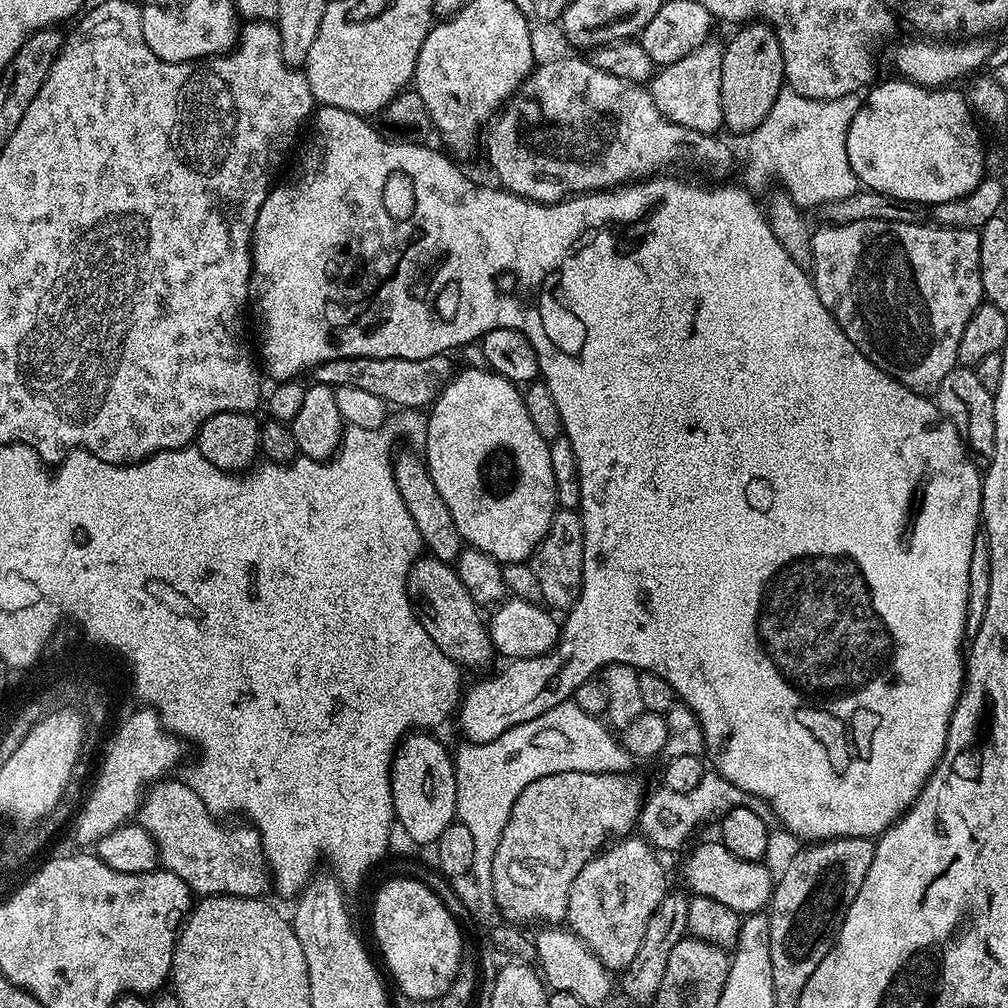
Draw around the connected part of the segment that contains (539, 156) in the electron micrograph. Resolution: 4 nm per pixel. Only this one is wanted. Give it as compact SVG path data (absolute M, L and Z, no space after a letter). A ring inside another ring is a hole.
M568 54L564 59L550 58L545 64L537 63L530 75L520 83L520 89L508 98L508 103L496 113L494 119L487 125L486 135L482 140L482 152L488 155L488 164L497 176L499 187L512 192L516 196L525 196L528 200L536 200L540 204L557 204L559 200L566 200L570 196L585 192L606 192L633 182L649 179L663 173L671 164L688 164L693 160L701 164L708 172L717 172L720 178L728 172L728 144L716 134L705 134L698 130L690 130L686 126L678 126L670 122L658 110L651 91L643 84L626 82L624 78L614 78L614 74L606 74L606 70L598 70L591 59L579 60L576 54Z

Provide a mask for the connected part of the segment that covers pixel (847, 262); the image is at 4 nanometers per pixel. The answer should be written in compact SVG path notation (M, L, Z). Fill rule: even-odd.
M854 221L816 228L812 234L810 275L822 306L878 370L902 382L911 392L931 397L942 378L957 367L958 342L966 322L984 300L978 262L980 233L974 228L942 228L931 223Z

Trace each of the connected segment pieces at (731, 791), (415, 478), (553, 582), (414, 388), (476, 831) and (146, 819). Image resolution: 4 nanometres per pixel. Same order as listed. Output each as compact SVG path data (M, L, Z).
M712 770L705 771L702 782L698 782L698 786L694 786L694 790L690 790L686 794L674 794L674 790L663 786L657 788L657 792L649 791L647 793L644 806L640 810L638 828L648 843L661 853L678 851L703 820L710 819L712 815L715 817L717 814L723 814L729 808L750 810L752 813L758 814L758 818L762 818L769 826L777 823L777 818L766 801L734 786L725 776Z
M397 451L392 462L392 473L398 492L402 494L402 500L406 502L406 508L414 518L414 526L418 526L418 534L424 539L424 548L437 560L455 562L466 545L458 534L458 526L454 526L450 506L446 506L442 494L438 494L438 486L434 486L434 478L430 478L423 455Z
M560 508L550 522L550 530L530 557L530 565L541 587L541 601L549 609L567 610L580 596L582 562L584 561L584 527L579 511Z
M447 355L430 358L334 358L323 360L317 368L311 369L310 376L315 383L325 384L330 389L342 386L358 386L370 394L378 394L385 404L400 410L424 410L440 395L454 375L454 367Z
M574 702L560 705L560 728L536 728L540 726L521 726L512 728L512 736L524 744L528 740L528 756L520 756L520 760L508 760L508 768L480 768L480 764L464 764L464 760L454 760L456 765L456 820L470 829L474 838L474 850L477 854L491 854L498 850L498 842L502 838L502 830L506 830L506 822L510 822L510 810L514 810L514 802L518 802L518 794L530 786L530 782L538 782L546 774L559 772L623 772L634 764L633 757L628 755L623 743L611 736L609 725L603 719L586 714L586 710L578 710Z
M165 778L159 781L145 795L138 813L138 823L151 834L158 846L163 871L178 874L178 878L182 878L182 882L186 882L186 886L201 897L263 897L264 891L270 888L270 873L268 860L264 856L260 831L248 822L243 822L244 824L219 824L216 821L219 819L205 806L202 798L198 798L198 794L194 794L194 790L190 790L190 786L183 779L172 779L176 778Z

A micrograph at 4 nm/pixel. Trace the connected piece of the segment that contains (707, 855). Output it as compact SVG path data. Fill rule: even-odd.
M719 842L700 844L686 860L683 887L692 896L714 898L714 902L722 902L722 906L730 906L730 910L741 914L762 911L771 905L774 887L774 872L772 876L766 865L758 860L738 858Z

